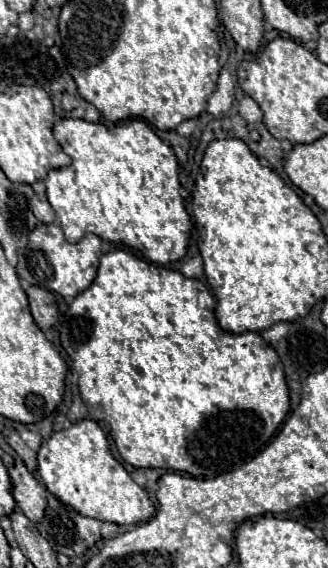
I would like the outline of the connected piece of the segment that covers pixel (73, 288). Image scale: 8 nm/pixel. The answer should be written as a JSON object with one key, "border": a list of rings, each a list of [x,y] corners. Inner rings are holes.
{"border":[[[39,223],[37,229],[33,229],[33,233],[29,235],[29,245],[25,253],[29,273],[35,277],[37,285],[55,291],[63,297],[77,297],[93,283],[101,255],[101,239],[97,235],[87,233],[81,241],[69,243],[57,223]]]}

